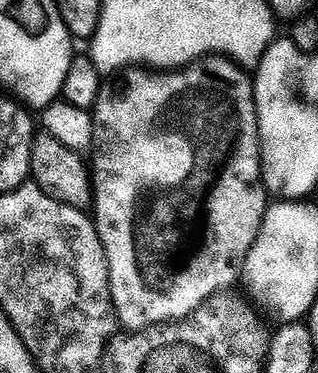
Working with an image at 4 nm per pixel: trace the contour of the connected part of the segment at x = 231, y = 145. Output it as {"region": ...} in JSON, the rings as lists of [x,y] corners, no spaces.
{"region":[[[213,54],[207,58],[201,58],[187,66],[181,67],[179,70],[153,70],[148,66],[128,66],[119,74],[113,75],[112,80],[101,87],[98,94],[98,102],[94,109],[94,119],[96,122],[96,143],[94,145],[94,153],[96,157],[90,160],[90,171],[92,174],[92,182],[94,185],[94,223],[102,246],[106,250],[106,258],[108,259],[108,269],[110,270],[110,286],[112,287],[112,304],[116,307],[116,315],[119,323],[124,324],[125,329],[139,330],[142,328],[150,328],[157,324],[165,324],[168,321],[173,321],[177,318],[187,318],[193,312],[198,310],[203,303],[209,300],[210,297],[221,293],[223,290],[229,289],[232,283],[241,279],[241,268],[244,267],[244,259],[250,254],[251,247],[254,246],[255,240],[258,238],[259,228],[263,224],[264,213],[270,207],[270,196],[264,187],[264,169],[260,158],[260,127],[258,126],[258,114],[256,113],[256,89],[254,80],[251,75],[248,76],[243,67],[237,64],[235,60],[229,59],[227,56]]]}

